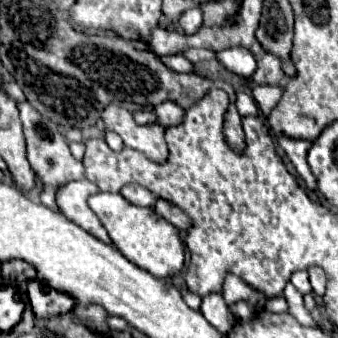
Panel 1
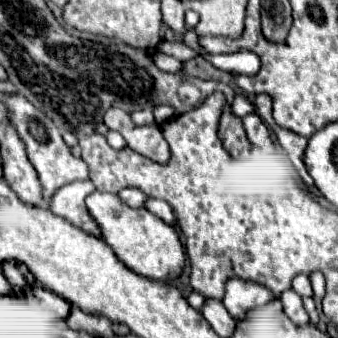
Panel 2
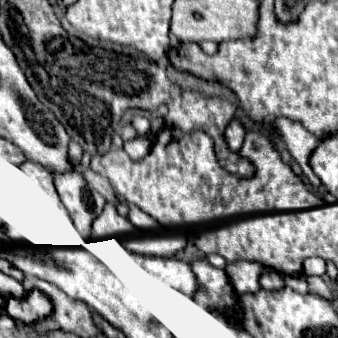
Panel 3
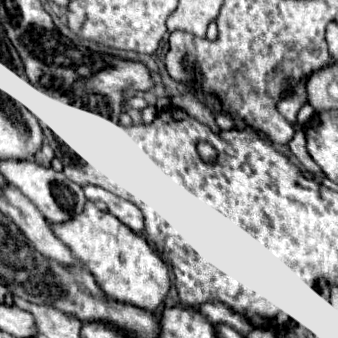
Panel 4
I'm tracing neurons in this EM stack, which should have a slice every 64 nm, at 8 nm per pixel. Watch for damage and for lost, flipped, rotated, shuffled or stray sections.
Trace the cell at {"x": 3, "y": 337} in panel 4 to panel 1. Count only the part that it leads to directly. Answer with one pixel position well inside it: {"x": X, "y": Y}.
{"x": 43, "y": 301}

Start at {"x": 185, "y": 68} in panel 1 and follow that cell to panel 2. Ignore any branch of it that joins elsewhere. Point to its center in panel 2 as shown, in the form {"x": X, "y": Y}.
{"x": 170, "y": 65}

